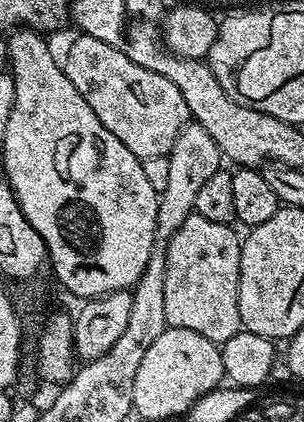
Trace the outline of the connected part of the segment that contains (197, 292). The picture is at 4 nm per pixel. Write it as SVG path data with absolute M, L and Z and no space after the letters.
M190 215L166 242L164 317L167 327L192 329L208 341L222 344L243 330L240 321L240 253L242 239L229 223Z

